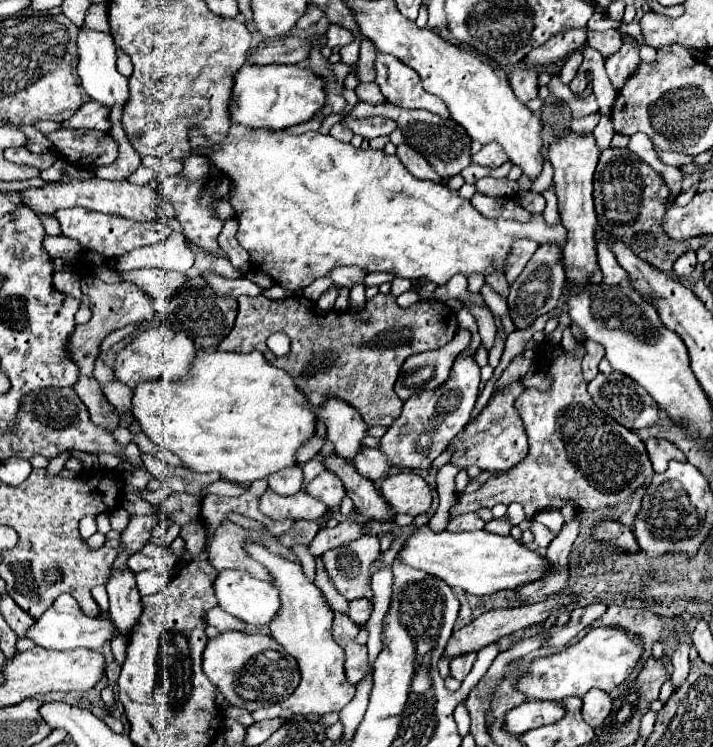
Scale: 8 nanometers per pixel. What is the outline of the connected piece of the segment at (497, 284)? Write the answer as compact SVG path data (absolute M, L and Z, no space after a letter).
M495 271L485 277L485 282L488 283L494 291L502 296L509 295L509 284L506 281L505 275L502 271Z

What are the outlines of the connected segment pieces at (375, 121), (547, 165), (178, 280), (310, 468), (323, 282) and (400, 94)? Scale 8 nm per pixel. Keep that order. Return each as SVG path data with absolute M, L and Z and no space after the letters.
M366 117L366 119L342 119L342 123L354 131L356 135L362 135L364 139L374 139L380 135L390 135L396 129L396 123L386 117Z
M548 158L545 159L543 170L538 179L533 182L531 191L542 194L542 192L553 184L553 167Z
M148 267L134 271L118 271L118 275L122 281L136 285L142 293L146 293L156 301L164 301L170 295L174 295L174 291L178 291L178 287L186 281L184 273L166 269L148 269Z
M314 457L314 459L310 459L310 461L304 465L304 483L308 483L308 479L314 479L320 471L326 469L324 463L320 463L320 461L324 461L324 459L322 459L322 457Z
M322 277L322 279L316 279L314 283L310 283L306 289L304 289L304 297L306 299L312 299L312 301L316 301L318 299L318 295L322 295L328 287L332 287L334 283L328 279L328 277Z
M376 55L376 83L388 103L402 109L426 109L444 119L450 117L442 99L424 91L420 75L394 55Z

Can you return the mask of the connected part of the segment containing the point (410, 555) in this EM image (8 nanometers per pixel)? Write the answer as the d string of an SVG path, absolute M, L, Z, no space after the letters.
M430 525L414 531L398 555L402 563L442 579L452 589L462 589L472 595L490 595L502 589L516 589L522 583L542 577L550 569L550 565L538 553L516 543L512 537L502 537L488 531L436 533L430 529Z

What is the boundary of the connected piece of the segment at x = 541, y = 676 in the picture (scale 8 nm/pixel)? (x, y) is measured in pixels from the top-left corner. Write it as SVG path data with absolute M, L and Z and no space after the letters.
M598 627L582 637L576 645L570 645L560 653L534 659L520 675L514 689L536 701L560 701L570 695L582 697L594 687L610 693L632 673L640 657L642 641L636 635L630 635L630 631L616 627Z

